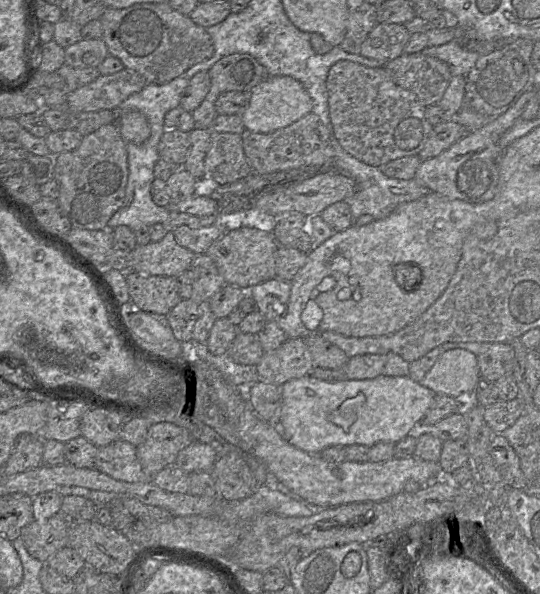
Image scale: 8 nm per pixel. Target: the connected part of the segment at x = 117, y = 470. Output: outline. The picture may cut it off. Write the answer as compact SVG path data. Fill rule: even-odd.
M120 439L97 448L94 468L119 481L151 480L137 458L136 446Z

